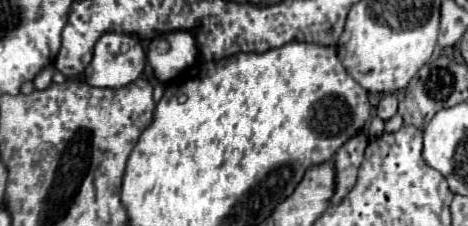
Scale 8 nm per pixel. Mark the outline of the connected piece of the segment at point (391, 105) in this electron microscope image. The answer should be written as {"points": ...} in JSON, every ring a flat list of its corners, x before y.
{"points":[[385,95,379,105,377,105,377,115,387,121,389,117,393,117,397,113,397,97,395,95]]}

